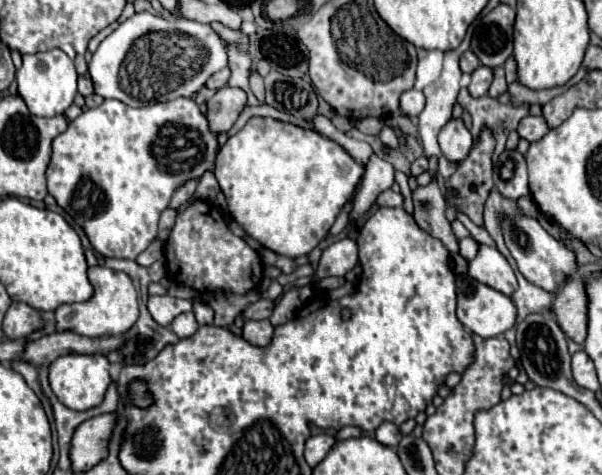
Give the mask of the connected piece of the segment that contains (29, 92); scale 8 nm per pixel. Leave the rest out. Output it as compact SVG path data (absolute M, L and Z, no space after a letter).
M53 48L49 52L39 54L27 54L23 56L23 66L17 70L17 84L19 84L19 96L25 100L27 108L35 116L57 116L63 114L77 94L77 72L73 60Z

